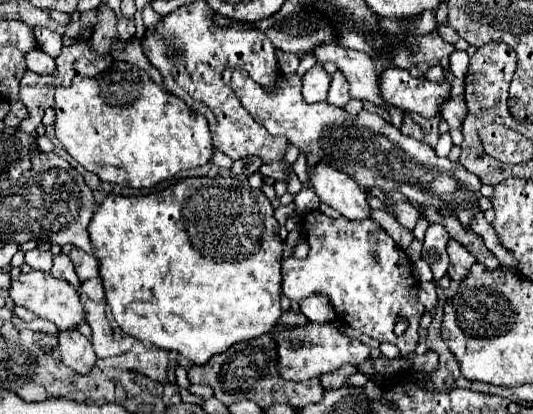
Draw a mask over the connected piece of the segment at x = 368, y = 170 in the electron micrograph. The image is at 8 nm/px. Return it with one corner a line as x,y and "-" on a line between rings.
226,70
224,82
234,90
240,104
252,114
252,118
262,122
272,136
286,136
290,144
296,144
308,158
310,166
318,164
322,158
324,162
332,160
332,164
338,164
338,168
356,178
362,188
370,190
378,186
384,194
402,188
402,194
410,198
410,202
452,208
464,226
470,224
474,208
478,208
478,200
482,196
480,178
470,174
460,162
454,164
448,158
438,158
434,148
404,136
378,114
362,110
358,116
350,116
328,102
308,104
302,98
302,82
296,74
282,76
270,94
266,94
266,90
262,90
262,86
258,86
248,74
242,76
240,82
234,82
232,70

